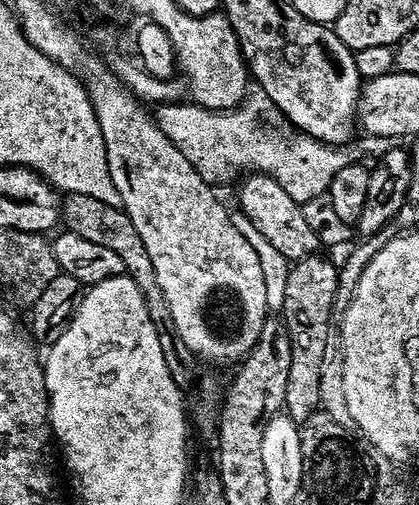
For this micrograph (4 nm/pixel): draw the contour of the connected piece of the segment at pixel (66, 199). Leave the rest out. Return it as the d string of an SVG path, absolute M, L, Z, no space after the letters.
M68 192L61 200L61 220L66 231L81 234L81 238L89 238L89 242L98 242L120 256L124 273L130 276L131 281L138 286L145 298L149 318L153 318L157 338L161 338L161 354L165 354L165 366L169 366L169 374L173 374L173 378L180 386L187 386L191 379L194 381L197 357L187 349L185 342L181 342L181 334L177 334L173 326L173 318L169 314L169 302L165 302L165 294L161 286L157 286L157 274L153 270L153 262L149 262L145 242L141 242L141 234L137 234L127 213L122 207L114 208L105 202L97 202L97 198L89 198L89 194Z

